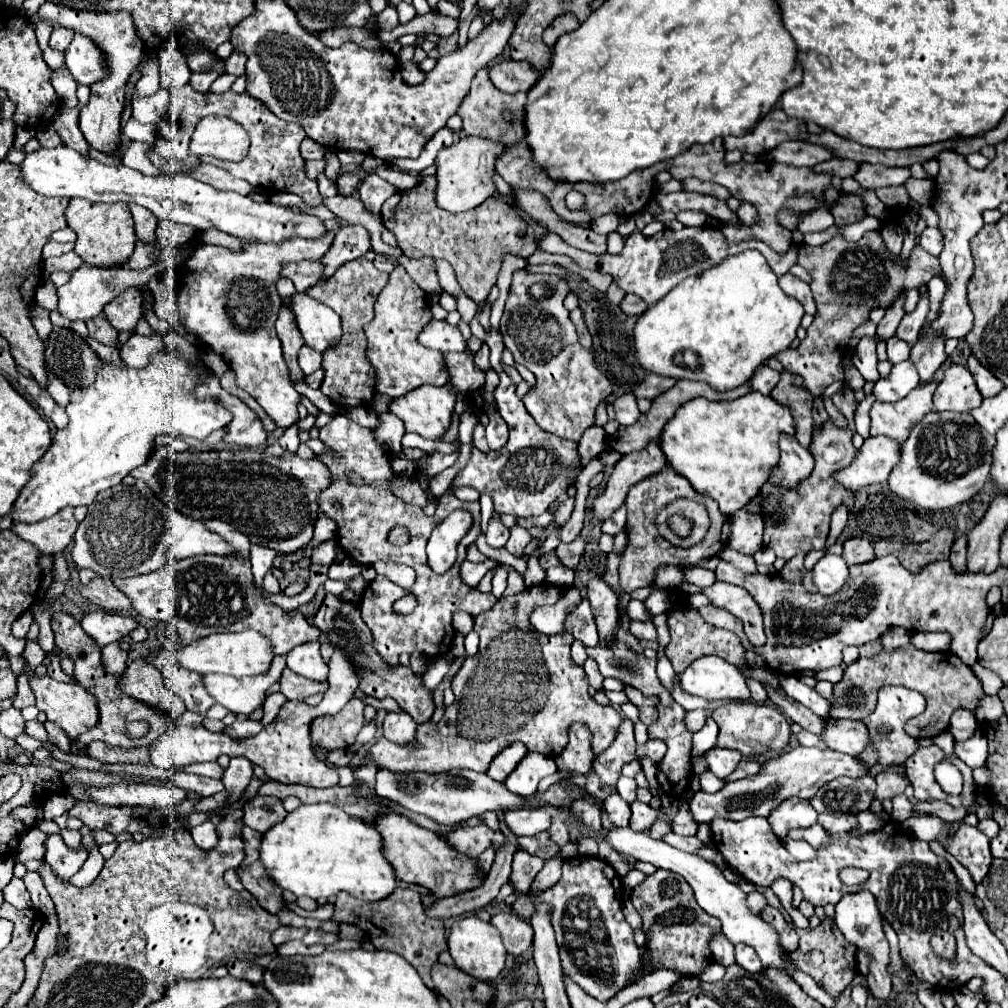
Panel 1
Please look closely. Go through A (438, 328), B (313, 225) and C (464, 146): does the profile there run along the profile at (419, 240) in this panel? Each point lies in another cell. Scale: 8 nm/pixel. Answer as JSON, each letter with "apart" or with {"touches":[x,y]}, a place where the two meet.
{"A":"apart","B":"apart","C":{"touches":[457,211]}}

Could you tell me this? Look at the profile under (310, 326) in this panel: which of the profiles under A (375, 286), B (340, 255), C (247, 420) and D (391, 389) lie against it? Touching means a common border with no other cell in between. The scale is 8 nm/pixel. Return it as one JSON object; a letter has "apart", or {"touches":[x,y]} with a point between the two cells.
{"A":{"touches":[335,312]},"B":"apart","C":"apart","D":"apart"}

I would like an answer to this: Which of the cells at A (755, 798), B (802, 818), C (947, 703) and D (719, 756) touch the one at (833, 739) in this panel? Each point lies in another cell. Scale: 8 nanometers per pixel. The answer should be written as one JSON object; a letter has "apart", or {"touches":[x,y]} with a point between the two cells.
{"A":{"touches":[840,751]},"B":"apart","C":{"touches":[844,718]},"D":"apart"}

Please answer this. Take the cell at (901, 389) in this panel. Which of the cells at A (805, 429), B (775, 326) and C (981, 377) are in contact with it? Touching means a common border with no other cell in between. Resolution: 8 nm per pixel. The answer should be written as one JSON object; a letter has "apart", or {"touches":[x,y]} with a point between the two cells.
{"A":"apart","B":"apart","C":"apart"}

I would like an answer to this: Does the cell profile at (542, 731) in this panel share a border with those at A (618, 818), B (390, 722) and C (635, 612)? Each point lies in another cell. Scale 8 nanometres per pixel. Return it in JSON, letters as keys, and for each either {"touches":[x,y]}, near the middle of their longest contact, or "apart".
{"A":"apart","B":{"touches":[403,744]},"C":"apart"}

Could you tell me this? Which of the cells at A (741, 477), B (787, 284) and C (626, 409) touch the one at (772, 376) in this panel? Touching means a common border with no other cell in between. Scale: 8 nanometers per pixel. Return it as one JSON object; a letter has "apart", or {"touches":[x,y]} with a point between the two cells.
{"A":{"touches":[760,393]},"B":"apart","C":"apart"}

